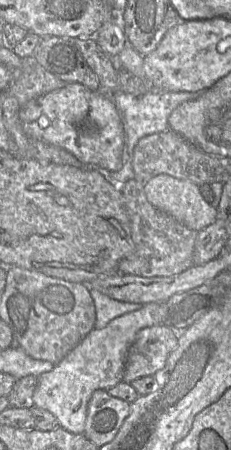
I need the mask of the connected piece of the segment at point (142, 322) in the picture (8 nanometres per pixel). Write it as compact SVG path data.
M148 303L140 309L117 317L103 329L93 329L53 369L37 377L33 392L34 407L52 413L61 428L84 434L88 402L95 390L108 390L122 382L126 357L139 330L164 325L164 303Z

